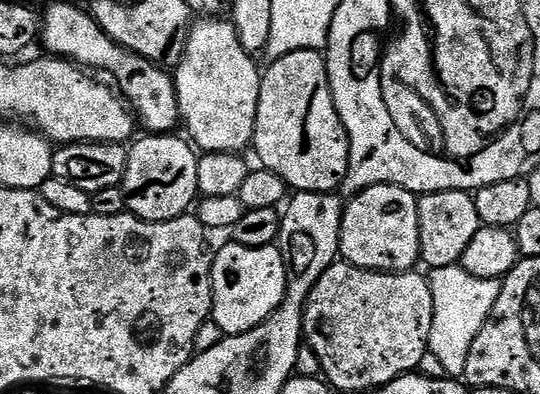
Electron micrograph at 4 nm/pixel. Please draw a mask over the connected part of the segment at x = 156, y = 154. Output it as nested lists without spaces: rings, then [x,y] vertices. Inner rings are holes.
[[[145,134],[142,137],[134,148],[128,149],[129,161],[123,181],[126,209],[140,220],[150,220],[153,224],[186,215],[199,196],[199,156],[194,145],[188,139],[180,140],[177,134]]]

